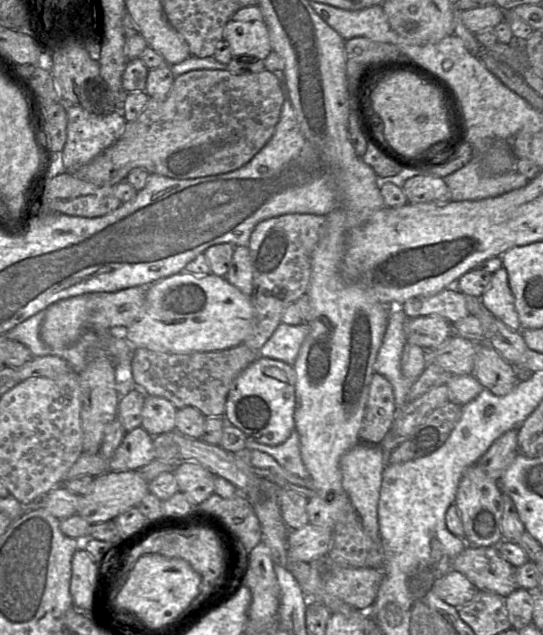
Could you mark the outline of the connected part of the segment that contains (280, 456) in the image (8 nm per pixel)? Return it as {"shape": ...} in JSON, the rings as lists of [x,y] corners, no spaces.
{"shape":[[[295,429],[289,438],[278,446],[260,444],[247,436],[245,447],[270,455],[284,469],[300,478],[309,477],[301,458],[299,434]]]}

